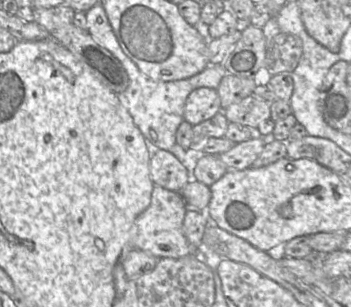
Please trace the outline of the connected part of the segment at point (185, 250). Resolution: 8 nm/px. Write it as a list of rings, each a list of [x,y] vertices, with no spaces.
[[[154,184],[151,203],[135,222],[134,249],[147,252],[158,259],[199,254],[200,250],[190,244],[183,230],[184,217],[188,208],[180,192],[170,191]]]

